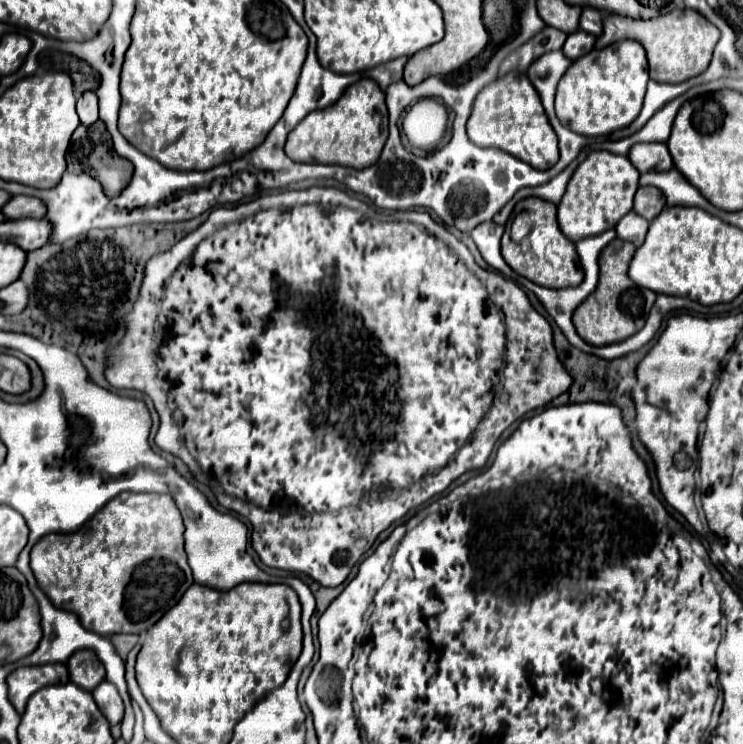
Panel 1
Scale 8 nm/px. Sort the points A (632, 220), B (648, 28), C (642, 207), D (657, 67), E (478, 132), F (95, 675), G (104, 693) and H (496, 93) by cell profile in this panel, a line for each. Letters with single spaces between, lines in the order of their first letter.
A
B D
C
E H
F
G

